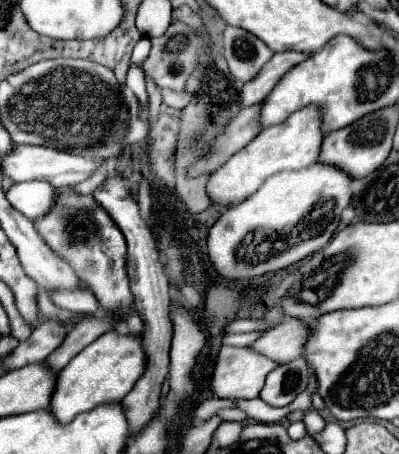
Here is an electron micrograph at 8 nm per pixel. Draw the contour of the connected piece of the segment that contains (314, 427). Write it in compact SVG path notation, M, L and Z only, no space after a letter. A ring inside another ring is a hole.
M309 410L309 412L305 414L303 422L307 424L307 434L309 434L309 436L313 436L313 434L321 432L321 428L325 428L325 422L323 422L323 418L321 418L321 416L319 416L315 410Z

